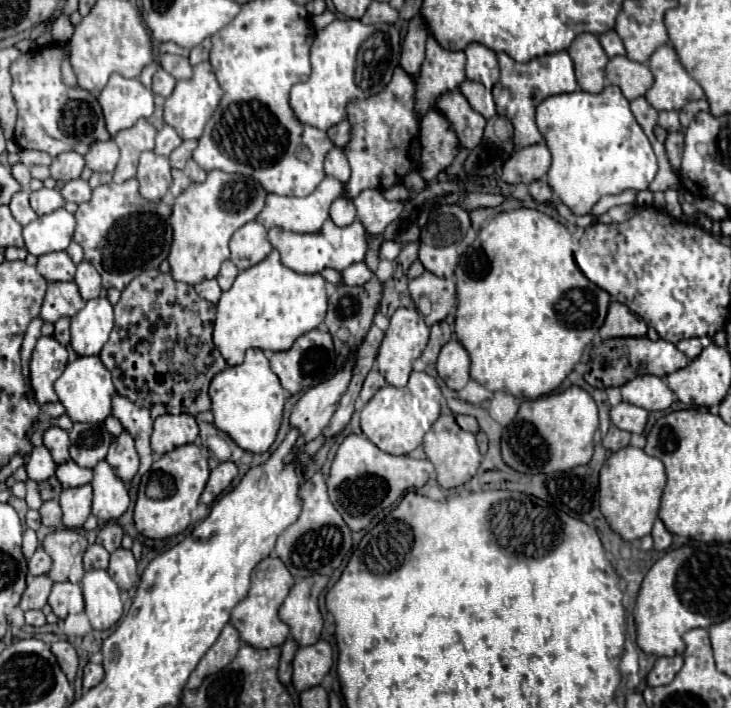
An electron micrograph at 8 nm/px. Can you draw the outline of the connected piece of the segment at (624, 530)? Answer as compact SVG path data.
M625 446L619 452L613 452L601 472L599 472L599 500L601 514L607 518L609 526L623 538L635 540L651 532L653 522L659 512L661 494L665 488L665 468L663 462L645 454L641 448Z

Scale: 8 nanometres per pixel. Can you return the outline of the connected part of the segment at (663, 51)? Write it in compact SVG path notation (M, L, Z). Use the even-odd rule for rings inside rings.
M665 44L655 50L649 60L655 84L645 94L655 110L681 110L691 100L705 98L703 88L683 68L673 46Z

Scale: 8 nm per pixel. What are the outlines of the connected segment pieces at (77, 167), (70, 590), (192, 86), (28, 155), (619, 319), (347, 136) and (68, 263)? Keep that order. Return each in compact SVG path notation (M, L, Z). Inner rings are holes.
M63 152L51 164L51 176L59 182L69 182L81 176L85 168L85 158L77 152Z
M55 582L51 596L49 596L49 604L53 608L53 612L59 618L65 618L67 614L75 614L75 612L83 612L85 602L83 602L83 592L81 592L81 584L73 584L73 582Z
M201 62L193 68L193 78L189 80L179 80L175 84L173 94L165 100L165 124L173 126L177 130L177 134L183 140L191 140L191 138L201 138L203 134L203 126L207 124L207 120L213 116L219 100L223 98L223 88L215 76L215 68L211 66L211 62Z
M23 150L23 152L19 152L19 156L21 156L21 162L23 162L25 166L35 166L35 164L49 166L51 160L53 160L49 154L37 152L37 150Z
M611 302L605 324L599 330L603 340L609 338L641 338L647 336L647 324L643 318L633 314L625 304Z
M345 120L345 122L339 122L337 126L329 128L327 134L329 134L329 138L333 140L333 144L335 144L337 148L343 148L343 146L351 140L351 124L349 124L347 120Z
M53 252L43 254L37 262L37 270L45 280L73 280L75 278L75 264L67 252Z

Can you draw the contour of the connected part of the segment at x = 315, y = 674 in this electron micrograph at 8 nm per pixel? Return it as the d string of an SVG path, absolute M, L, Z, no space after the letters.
M319 640L311 646L299 648L293 660L293 686L303 692L321 684L323 676L331 670L333 664L333 650L331 644Z

